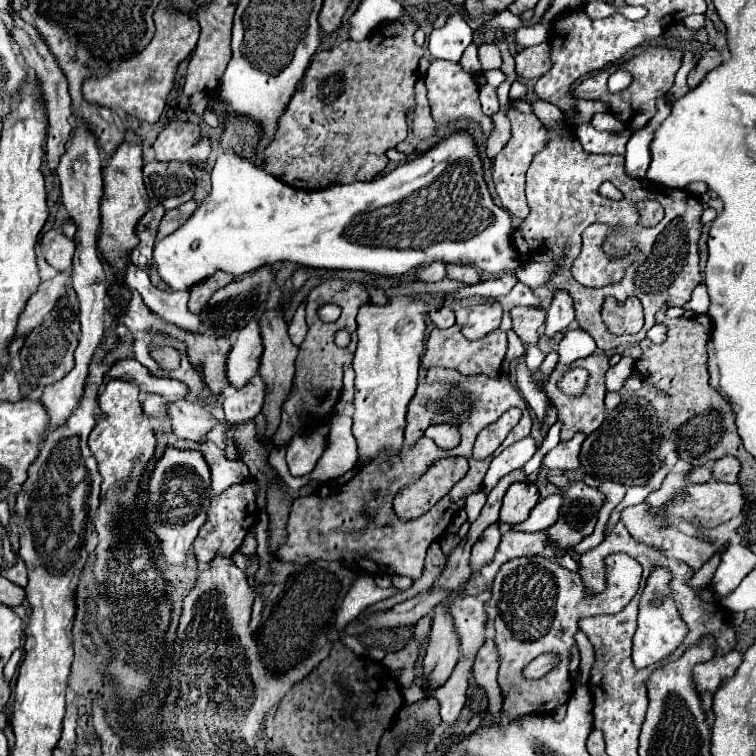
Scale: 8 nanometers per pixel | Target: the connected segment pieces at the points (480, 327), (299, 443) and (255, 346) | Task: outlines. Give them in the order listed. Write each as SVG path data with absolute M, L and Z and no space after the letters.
M495 299L477 303L477 305L451 303L451 307L457 315L457 325L463 329L463 335L467 339L485 337L487 333L499 329L501 325L503 307Z
M327 427L313 431L311 435L297 435L287 445L287 465L294 477L302 477L311 473L317 459L321 457L327 443Z
M257 317L239 331L239 337L235 345L231 347L227 355L227 381L235 389L243 389L259 371L259 359L263 353L261 335L259 335L259 323Z

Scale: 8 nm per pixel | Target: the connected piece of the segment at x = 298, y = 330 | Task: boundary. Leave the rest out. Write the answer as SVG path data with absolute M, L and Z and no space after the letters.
M303 301L297 307L297 311L293 315L293 321L289 325L289 337L295 345L299 345L305 339L305 333L307 333L307 325L305 325L305 301Z

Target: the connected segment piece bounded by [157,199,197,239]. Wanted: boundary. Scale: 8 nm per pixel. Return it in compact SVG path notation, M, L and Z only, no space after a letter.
M187 201L171 211L165 213L165 217L161 219L161 225L159 225L159 233L157 233L157 239L163 239L167 235L171 235L175 229L179 229L179 225L183 225L183 221L187 221L187 217L191 217L191 213L195 213L197 205L195 201Z

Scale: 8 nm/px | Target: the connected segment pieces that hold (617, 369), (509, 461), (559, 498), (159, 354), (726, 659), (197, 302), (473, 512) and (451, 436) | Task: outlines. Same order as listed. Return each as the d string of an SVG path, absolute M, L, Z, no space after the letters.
M627 355L617 365L609 367L609 371L607 371L607 391L619 391L623 387L623 381L631 375L633 367L635 367L635 359L631 359Z
M525 437L513 445L509 445L507 449L503 449L493 461L491 461L491 467L485 475L485 481L483 481L483 491L489 495L491 489L505 477L509 475L511 471L515 469L521 469L533 455L535 455L537 447L535 447L535 441L531 437Z
M557 491L543 501L539 501L533 509L533 513L521 523L515 525L515 531L543 531L549 529L559 519L559 509L563 505L563 493Z
M151 343L149 349L151 349L151 357L159 363L159 367L163 371L173 371L179 367L181 357L179 357L179 351L175 347L161 347L161 345Z
M731 651L731 653L723 655L723 657L713 657L707 663L695 665L693 677L695 677L695 685L697 685L699 693L701 693L701 701L703 701L705 711L711 709L713 693L719 689L723 679L733 677L739 663L741 663L741 653Z
M215 273L215 277L209 277L207 281L203 281L203 285L195 285L189 293L191 293L191 299L189 299L189 311L199 315L203 311L203 305L207 305L207 301L211 299L211 295L229 285L234 277L231 273Z
M479 491L479 493L473 493L473 495L469 495L469 497L467 497L465 511L467 511L469 523L473 523L473 521L479 517L479 513L481 513L481 509L483 509L485 501L487 501L487 495L485 495L483 491Z
M429 425L425 435L443 449L453 449L459 445L459 431L453 425Z

